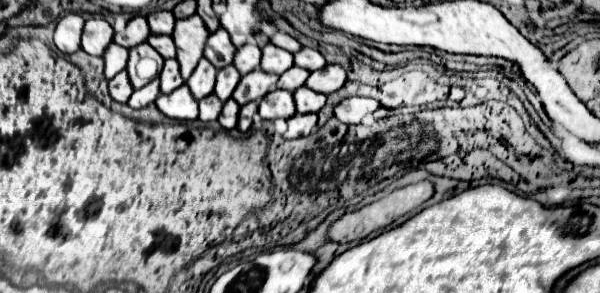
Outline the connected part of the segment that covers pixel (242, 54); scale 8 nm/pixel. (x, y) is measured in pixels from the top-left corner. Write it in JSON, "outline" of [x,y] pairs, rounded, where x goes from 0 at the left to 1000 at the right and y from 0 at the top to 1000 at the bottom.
{"outline":[[[407,154],[397,167],[393,201],[390,201],[390,229],[403,249],[413,256],[417,242],[433,229],[433,201],[437,201],[437,174],[430,154]]]}

